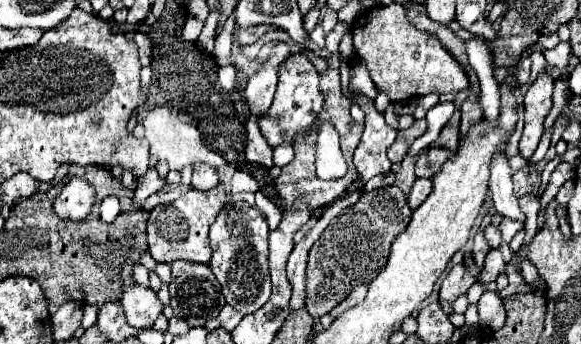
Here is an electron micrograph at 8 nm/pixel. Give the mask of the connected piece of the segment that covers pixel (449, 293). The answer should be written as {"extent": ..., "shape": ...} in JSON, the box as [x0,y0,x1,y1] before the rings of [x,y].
{"extent":[439,264,477,302],"shape":[[[457,264],[457,266],[451,268],[451,272],[447,274],[447,278],[441,282],[439,300],[441,300],[441,302],[453,302],[455,298],[467,294],[467,290],[469,290],[475,282],[477,282],[477,278],[473,278],[463,264]]]}

